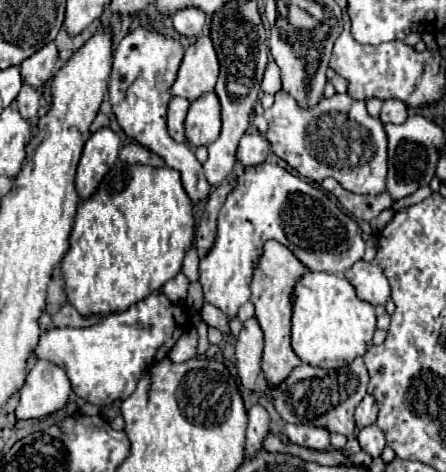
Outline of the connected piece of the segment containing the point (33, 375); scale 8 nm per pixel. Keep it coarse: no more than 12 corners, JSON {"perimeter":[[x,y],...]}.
{"perimeter":[[36,360],[20,390],[16,418],[48,416],[68,402],[60,366]]}

